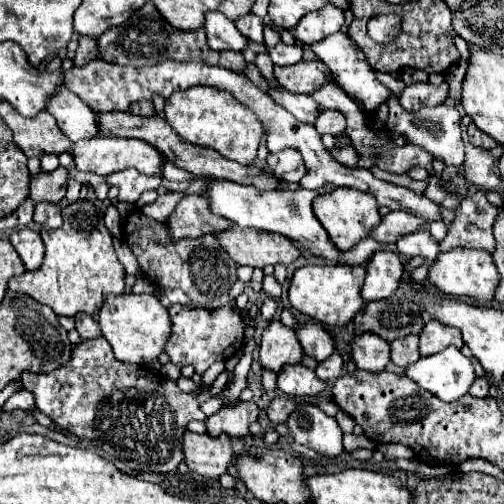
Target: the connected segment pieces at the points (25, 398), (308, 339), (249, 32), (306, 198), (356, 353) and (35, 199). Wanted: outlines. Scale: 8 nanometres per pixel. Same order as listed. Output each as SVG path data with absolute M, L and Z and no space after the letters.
M24 387L18 389L18 391L4 403L2 409L4 409L4 411L10 411L10 407L20 407L20 409L24 409L24 411L34 409L34 397L32 397L32 393L26 391Z
M306 323L300 329L296 329L296 335L298 335L298 341L300 341L302 349L318 361L324 361L326 357L330 357L334 353L332 337L320 325Z
M248 13L248 15L244 15L244 17L238 17L238 19L234 21L234 25L236 25L236 29L238 29L244 37L262 43L262 27L264 27L264 23L262 23L262 19L256 17L254 13Z
M216 181L210 187L210 197L208 199L212 201L212 209L216 209L216 213L230 219L238 227L252 227L252 229L282 233L288 239L292 239L294 243L302 245L302 249L312 253L314 257L322 257L322 259L326 259L330 263L336 263L336 265L366 267L366 263L370 261L372 251L374 251L372 237L366 237L366 239L358 241L348 251L340 251L340 249L336 249L336 245L332 245L326 229L316 221L316 217L312 213L312 199L319 194L327 193L331 188L330 185L325 185L318 190L302 189L300 187L296 191L288 191L288 189L286 191L284 189L260 191L252 185L238 185L238 183L232 183L232 181Z
M362 333L350 341L352 347L352 359L358 369L364 371L384 371L384 367L390 363L390 345L388 341L376 337L374 333Z
M58 167L51 173L40 171L30 179L30 199L32 203L52 203L58 205L66 195L66 177L68 171L64 167Z

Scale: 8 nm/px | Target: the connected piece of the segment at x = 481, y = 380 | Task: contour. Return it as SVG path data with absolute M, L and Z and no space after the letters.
M476 377L472 387L470 387L472 397L486 397L488 395L488 379L486 377Z

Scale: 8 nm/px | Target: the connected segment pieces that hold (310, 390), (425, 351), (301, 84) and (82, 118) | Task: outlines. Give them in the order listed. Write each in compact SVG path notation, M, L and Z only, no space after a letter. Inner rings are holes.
M284 365L284 369L278 373L278 389L290 397L302 397L318 395L326 389L326 383L304 365Z
M426 321L422 333L420 333L420 355L432 355L440 353L442 349L456 345L462 347L462 333L456 327L448 327L440 321Z
M302 59L296 65L288 65L288 67L274 65L274 75L276 75L278 83L284 85L288 91L306 93L306 95L310 95L320 85L324 85L326 81L332 79L332 75L328 73L328 67L324 67L316 59L312 59L312 61Z
M60 85L60 89L56 89L52 97L48 97L46 111L56 117L62 133L70 141L90 139L96 135L94 111L76 95L72 95L66 85Z

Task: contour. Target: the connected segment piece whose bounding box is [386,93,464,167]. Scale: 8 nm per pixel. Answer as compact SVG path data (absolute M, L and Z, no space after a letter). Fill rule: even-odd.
M390 93L386 105L390 109L390 115L388 115L388 121L386 121L386 129L390 133L398 133L410 145L416 145L416 147L428 151L432 155L432 159L442 159L446 167L460 167L462 165L464 143L462 143L462 137L460 137L460 113L456 111L456 107L448 107L448 105L440 103L436 107L424 107L422 111L408 113L400 105L396 93Z

